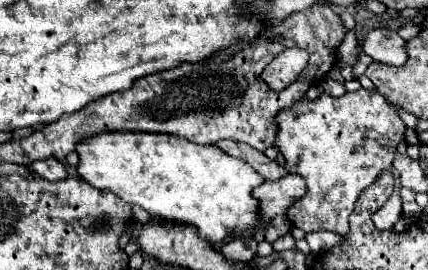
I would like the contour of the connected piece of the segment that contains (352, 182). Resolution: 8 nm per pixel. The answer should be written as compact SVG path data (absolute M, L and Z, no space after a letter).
M358 89L354 93L344 93L342 97L332 97L324 93L314 101L302 97L300 103L294 103L294 107L278 111L278 139L274 141L274 145L284 155L288 173L300 175L306 181L306 195L298 199L286 213L290 223L306 233L324 229L336 235L346 235L348 217L354 209L360 191L370 187L380 175L380 171L394 171L392 161L396 155L396 147L404 141L404 137L406 125L402 123L398 111L376 89Z

